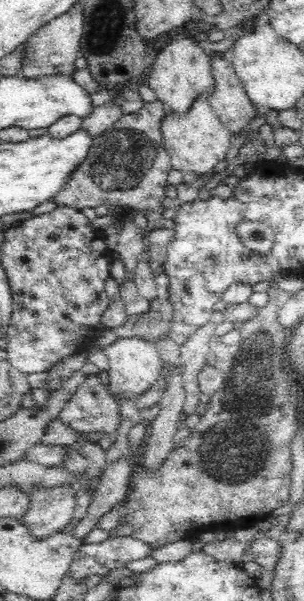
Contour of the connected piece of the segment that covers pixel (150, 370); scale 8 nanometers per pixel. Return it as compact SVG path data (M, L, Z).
M127 336L112 342L103 349L109 360L110 381L107 388L112 398L134 401L157 382L161 374L162 360L153 342L139 339L139 337Z

